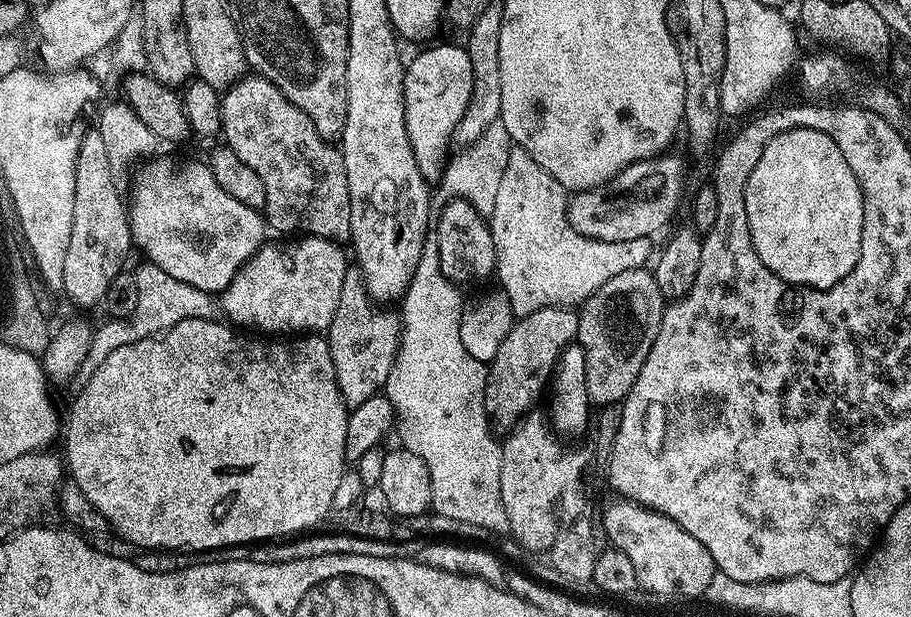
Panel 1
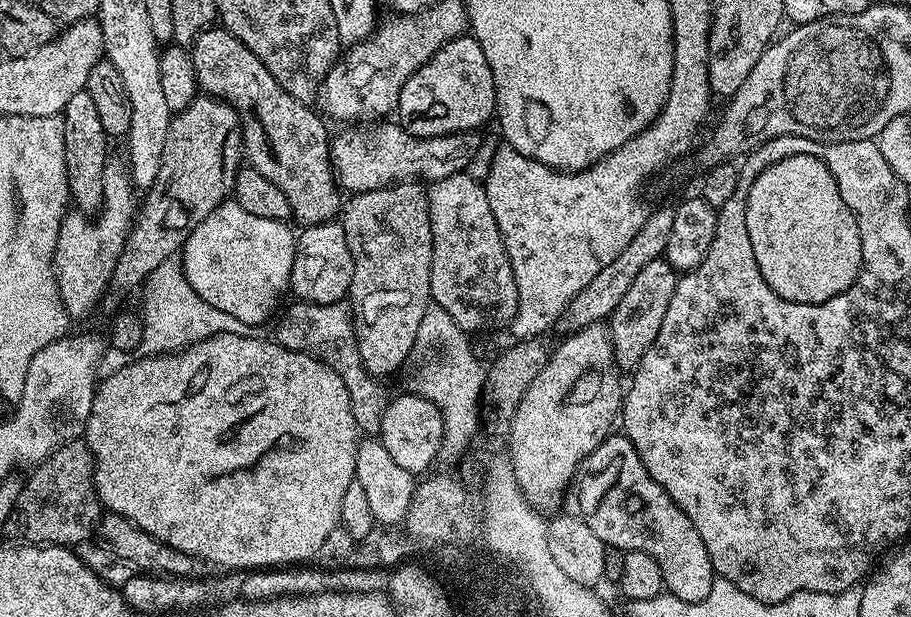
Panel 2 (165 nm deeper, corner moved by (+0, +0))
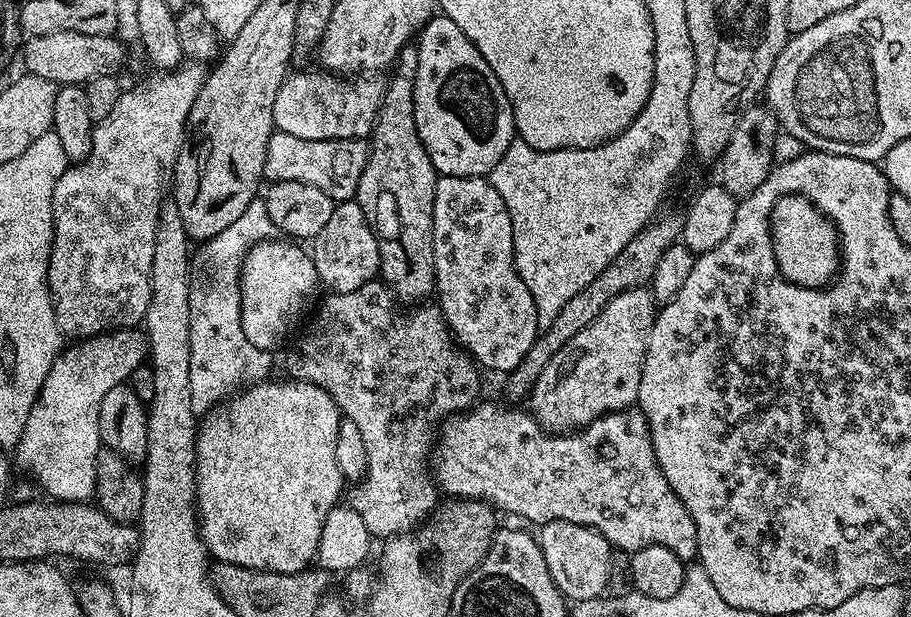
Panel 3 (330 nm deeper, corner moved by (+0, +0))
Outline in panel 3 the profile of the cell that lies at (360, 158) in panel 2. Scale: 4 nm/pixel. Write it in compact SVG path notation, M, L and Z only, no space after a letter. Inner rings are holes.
M276 130L266 146L264 175L272 182L285 180L318 186L318 190L326 190L332 200L339 202L355 197L367 161L368 144L363 139L307 141Z

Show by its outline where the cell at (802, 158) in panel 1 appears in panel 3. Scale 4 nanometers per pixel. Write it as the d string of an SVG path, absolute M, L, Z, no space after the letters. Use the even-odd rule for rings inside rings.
M793 194L784 196L772 207L772 246L774 258L780 275L791 284L803 288L823 288L832 283L839 273L842 263L842 241L836 231L836 225L808 199L807 196Z

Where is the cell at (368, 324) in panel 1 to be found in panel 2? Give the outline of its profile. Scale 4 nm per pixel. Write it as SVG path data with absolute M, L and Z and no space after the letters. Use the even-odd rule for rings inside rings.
M401 182L390 184L387 188L349 195L342 204L342 223L354 258L354 278L348 296L356 321L357 340L369 372L382 378L384 374L390 374L407 363L418 338L422 316L433 303L430 286L432 215L428 205L428 188L420 182Z

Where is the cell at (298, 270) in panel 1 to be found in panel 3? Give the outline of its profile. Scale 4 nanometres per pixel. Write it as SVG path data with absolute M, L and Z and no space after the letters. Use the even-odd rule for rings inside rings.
M355 199L337 203L336 209L330 214L330 222L326 222L326 226L322 226L322 230L318 230L318 234L310 241L310 255L312 265L318 270L321 285L332 292L358 290L358 286L377 279L380 270L380 247L376 241L376 231Z

